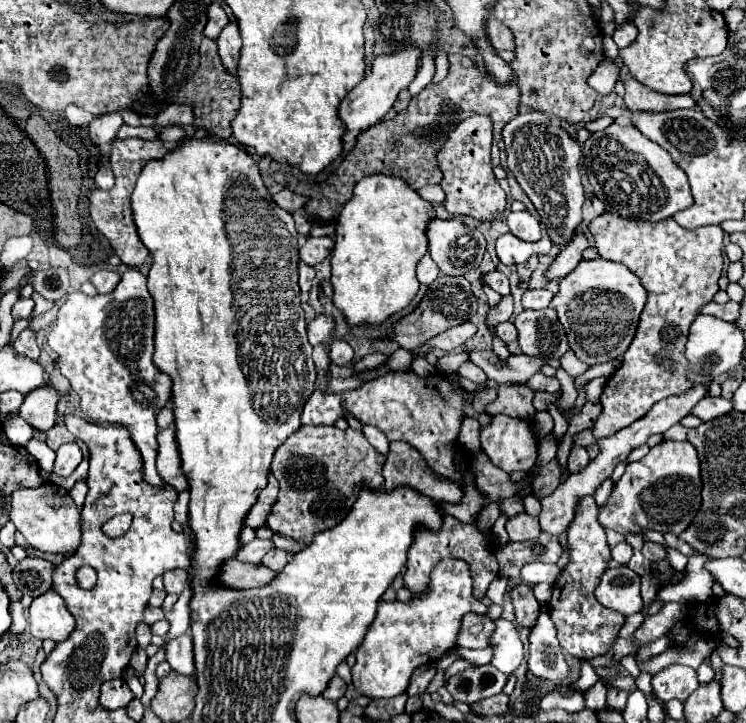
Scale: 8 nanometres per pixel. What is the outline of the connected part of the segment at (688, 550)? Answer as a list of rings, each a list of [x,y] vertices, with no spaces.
[[[663,532],[663,538],[665,538],[665,542],[667,542],[669,546],[679,548],[683,554],[687,554],[687,556],[691,556],[691,554],[693,554],[693,548],[691,548],[691,546],[687,546],[683,540],[679,540],[679,536],[673,536],[671,532],[669,532],[669,534],[667,534],[667,532]]]

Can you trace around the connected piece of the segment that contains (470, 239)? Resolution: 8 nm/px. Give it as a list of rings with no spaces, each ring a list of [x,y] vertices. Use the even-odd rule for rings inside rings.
[[[459,220],[429,222],[429,252],[443,274],[463,276],[479,268],[485,254],[485,238],[479,230],[465,226]]]

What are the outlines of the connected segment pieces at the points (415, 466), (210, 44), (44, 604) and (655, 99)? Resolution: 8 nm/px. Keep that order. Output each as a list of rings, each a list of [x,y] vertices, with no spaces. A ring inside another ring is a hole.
[[[407,442],[389,444],[387,462],[383,466],[383,478],[385,490],[393,490],[395,486],[411,486],[425,496],[453,504],[461,502],[465,494],[457,482],[435,474],[427,466],[427,462],[417,454],[417,450]]]
[[[203,36],[201,46],[199,46],[199,54],[201,54],[201,64],[199,64],[197,72],[177,92],[177,98],[171,98],[169,102],[189,104],[193,108],[193,116],[195,116],[197,126],[209,130],[209,133],[221,138],[229,138],[231,136],[229,122],[231,122],[231,118],[235,118],[235,108],[239,108],[239,82],[221,64],[215,40],[209,40]]]
[[[49,590],[33,600],[29,608],[29,624],[31,636],[39,640],[49,638],[53,642],[63,642],[73,632],[75,618],[67,610],[65,600],[55,590]]]
[[[635,78],[625,82],[623,102],[629,110],[677,110],[677,108],[695,108],[695,100],[689,94],[661,94],[655,92]]]

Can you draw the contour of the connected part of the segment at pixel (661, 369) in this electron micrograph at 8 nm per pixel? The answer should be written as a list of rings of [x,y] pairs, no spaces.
[[[605,212],[599,218],[595,218],[589,224],[589,232],[595,238],[595,248],[597,248],[599,256],[603,256],[607,260],[623,262],[625,266],[629,266],[629,270],[635,272],[643,280],[643,286],[649,294],[647,306],[641,314],[637,334],[633,338],[631,346],[627,348],[627,352],[623,354],[623,364],[613,376],[607,378],[605,390],[601,394],[603,412],[593,426],[593,434],[597,438],[603,438],[603,436],[611,436],[611,434],[619,432],[621,428],[629,426],[631,422],[635,422],[639,418],[643,418],[655,402],[675,396],[675,394],[683,394],[693,386],[693,382],[687,378],[689,364],[685,358],[685,342],[687,342],[689,326],[695,320],[695,314],[699,312],[699,308],[705,302],[711,302],[715,292],[719,290],[717,280],[719,280],[721,268],[723,268],[721,246],[723,246],[725,232],[721,230],[721,226],[703,226],[703,228],[687,230],[687,228],[681,228],[673,218],[667,218],[663,222],[621,220],[617,214],[611,214],[611,212]]]

